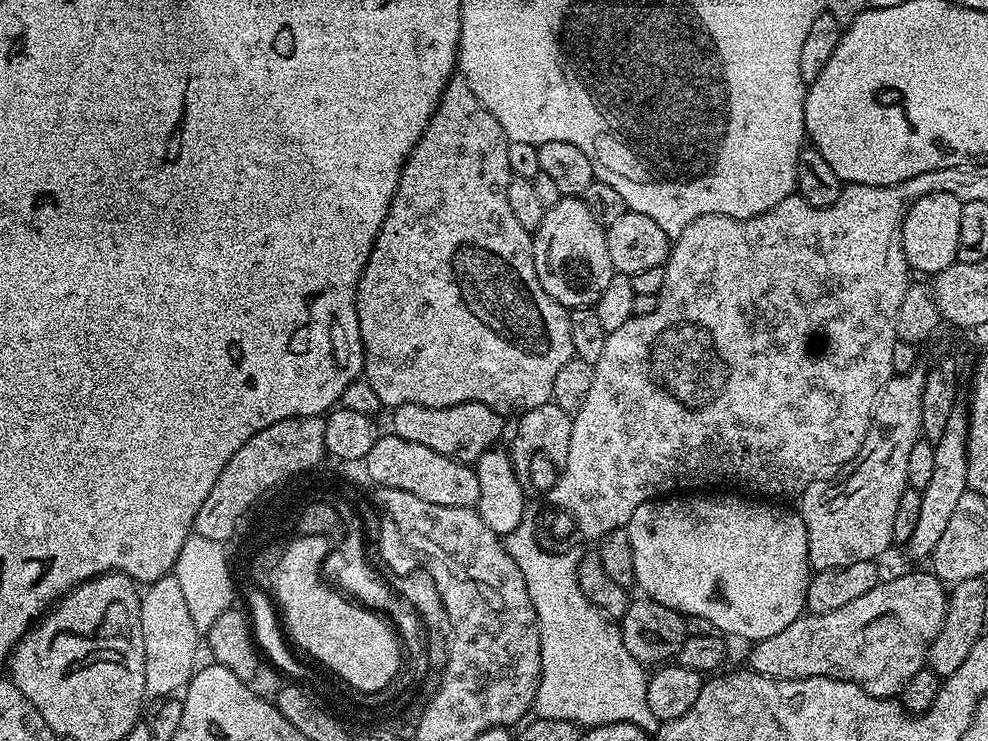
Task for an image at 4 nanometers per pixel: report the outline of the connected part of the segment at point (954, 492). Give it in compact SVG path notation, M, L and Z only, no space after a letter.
M958 402L946 422L946 431L942 438L934 441L934 471L926 487L919 489L922 506L918 513L918 523L914 534L908 539L906 551L916 560L927 561L931 557L934 546L938 546L954 509L968 487L968 410L963 403Z

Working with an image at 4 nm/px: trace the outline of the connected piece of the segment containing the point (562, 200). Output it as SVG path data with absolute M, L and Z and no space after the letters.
M560 196L557 204L549 203L544 210L542 226L532 238L532 249L534 250L534 270L538 270L538 282L542 282L542 290L550 294L566 309L591 308L596 299L610 286L610 278L614 274L610 262L610 250L608 249L608 234L604 227L586 210L586 202L579 196Z

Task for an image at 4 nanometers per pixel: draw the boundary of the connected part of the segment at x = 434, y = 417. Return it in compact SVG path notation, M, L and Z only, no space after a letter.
M466 402L445 408L403 404L391 409L390 416L391 435L406 438L406 442L419 442L429 450L438 450L438 454L446 454L446 458L454 458L470 465L475 465L477 458L490 451L499 441L496 439L503 434L506 424L505 417L490 410L490 406L482 406L478 402Z

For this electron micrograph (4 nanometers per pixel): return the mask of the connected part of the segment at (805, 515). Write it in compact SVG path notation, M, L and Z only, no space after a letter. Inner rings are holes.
M917 366L914 370L910 370L906 374L902 374L901 376L893 375L892 380L890 382L886 382L886 386L882 390L882 394L878 398L878 402L874 406L874 414L872 415L872 421L870 422L870 430L866 434L866 442L862 442L862 450L858 450L858 454L856 457L850 461L847 466L840 469L838 475L831 482L828 480L819 480L818 482L814 482L810 486L806 486L806 490L803 494L798 497L798 511L800 513L800 517L802 518L802 522L806 526L806 534L808 535L808 567L811 569L813 573L825 572L826 570L830 570L831 568L845 568L846 566L854 566L858 562L866 562L867 560L876 562L879 561L879 556L883 554L884 551L887 550L888 547L893 547L894 541L892 539L892 531L894 530L894 513L898 511L898 502L902 499L902 494L904 493L905 488L908 487L908 479L906 478L906 461L908 461L908 457L910 455L910 450L914 446L914 442L918 442L922 439L922 433L920 427L922 426L922 390L924 389L924 374L925 369L923 367Z

